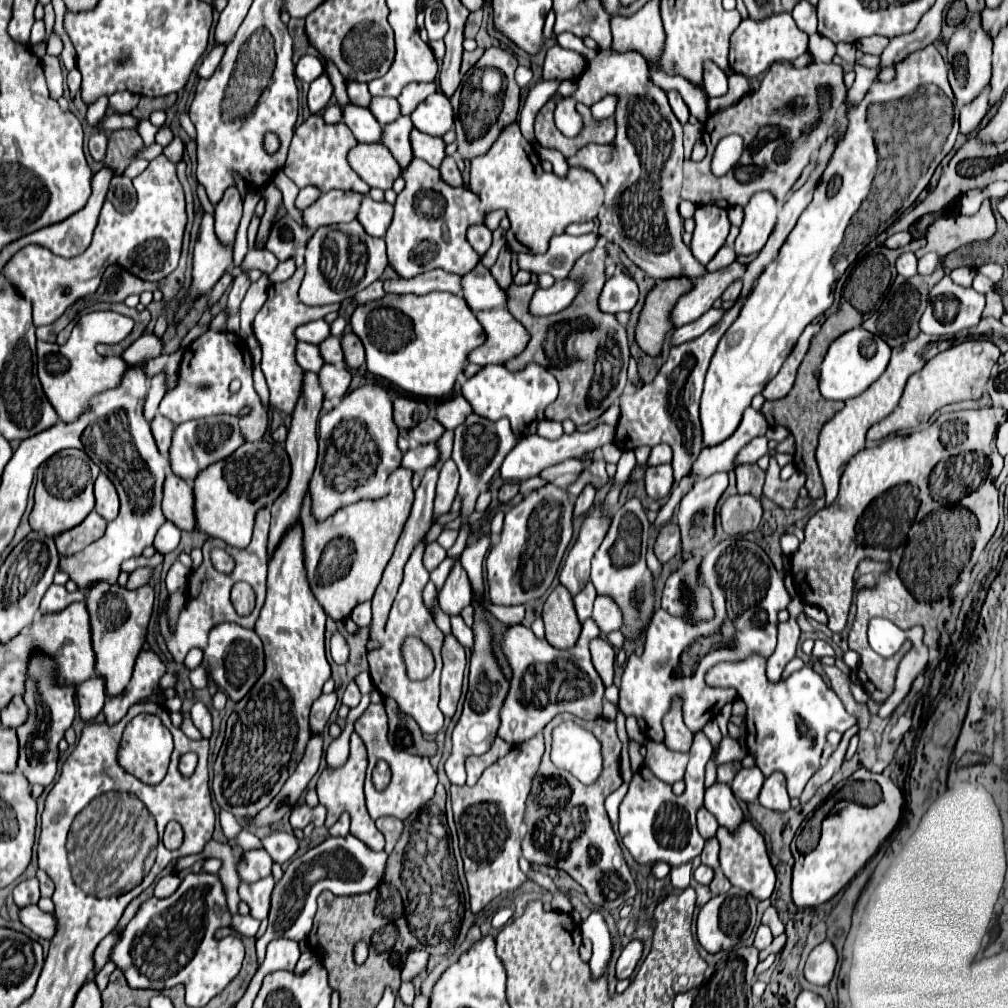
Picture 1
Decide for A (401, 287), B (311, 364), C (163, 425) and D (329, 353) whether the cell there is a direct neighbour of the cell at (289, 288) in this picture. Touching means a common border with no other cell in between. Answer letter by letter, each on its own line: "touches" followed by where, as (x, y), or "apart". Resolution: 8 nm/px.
A: apart
B: touches (295, 358)
C: apart
D: apart

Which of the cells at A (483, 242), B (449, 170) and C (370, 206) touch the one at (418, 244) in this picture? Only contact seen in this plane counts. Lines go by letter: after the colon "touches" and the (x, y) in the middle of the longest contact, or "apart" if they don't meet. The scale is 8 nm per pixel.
A: touches (469, 242)
B: touches (446, 181)
C: touches (390, 221)

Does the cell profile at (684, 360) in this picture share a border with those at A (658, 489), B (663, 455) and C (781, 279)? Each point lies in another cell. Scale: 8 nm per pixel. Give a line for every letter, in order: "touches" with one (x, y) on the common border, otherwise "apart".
A: touches (673, 471)
B: touches (669, 445)
C: touches (707, 370)

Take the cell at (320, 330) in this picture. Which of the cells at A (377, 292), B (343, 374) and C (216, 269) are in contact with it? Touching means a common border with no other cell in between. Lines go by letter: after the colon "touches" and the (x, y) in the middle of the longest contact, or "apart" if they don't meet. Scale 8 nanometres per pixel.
A: apart
B: apart
C: apart

